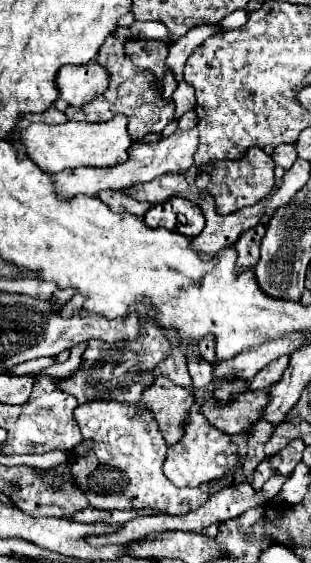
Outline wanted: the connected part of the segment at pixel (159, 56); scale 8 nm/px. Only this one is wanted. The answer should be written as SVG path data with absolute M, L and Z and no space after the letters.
M128 40L126 54L132 58L134 66L140 70L152 70L158 80L162 80L166 70L168 46L158 40Z

